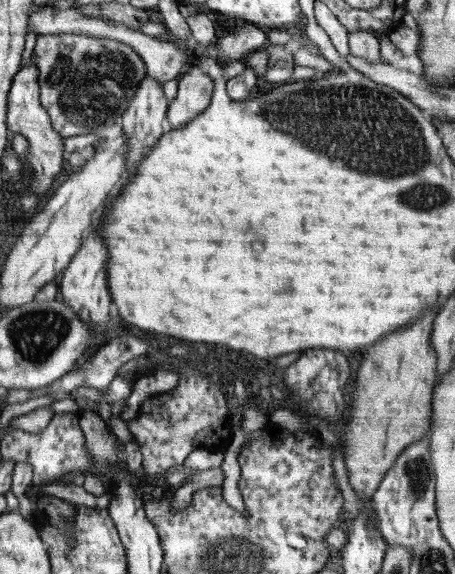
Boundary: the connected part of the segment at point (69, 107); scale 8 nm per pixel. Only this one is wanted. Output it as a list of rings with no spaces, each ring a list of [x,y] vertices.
[[[46,34],[38,35],[32,53],[32,60],[38,64],[38,84],[41,85],[41,103],[50,114],[53,127],[62,137],[88,135],[96,125],[106,127],[106,115],[110,121],[108,127],[120,123],[122,111],[131,104],[133,97],[141,87],[142,80],[148,75],[148,69],[142,57],[130,47],[106,37],[86,37],[82,34]]]

